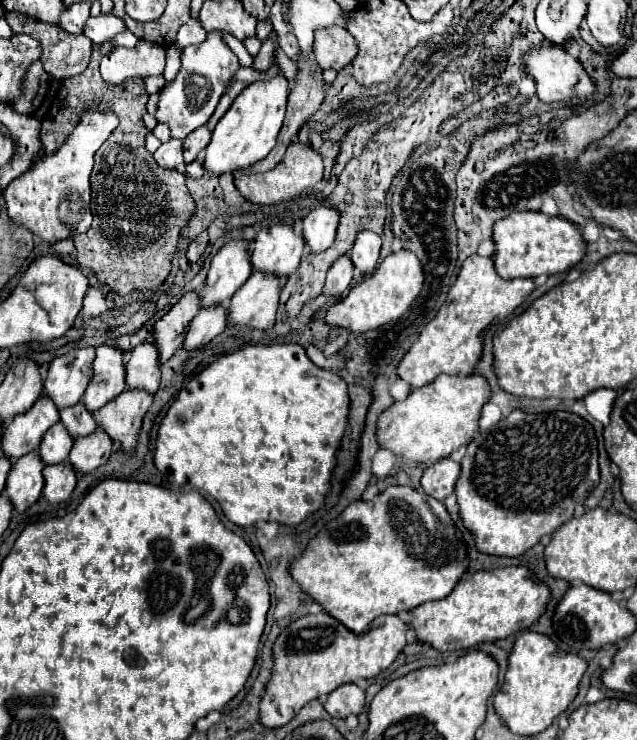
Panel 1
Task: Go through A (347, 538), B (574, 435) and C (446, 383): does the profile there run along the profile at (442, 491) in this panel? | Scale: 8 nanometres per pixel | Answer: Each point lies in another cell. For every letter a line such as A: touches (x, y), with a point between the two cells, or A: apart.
A: touches (433, 497)
B: touches (458, 477)
C: touches (438, 460)

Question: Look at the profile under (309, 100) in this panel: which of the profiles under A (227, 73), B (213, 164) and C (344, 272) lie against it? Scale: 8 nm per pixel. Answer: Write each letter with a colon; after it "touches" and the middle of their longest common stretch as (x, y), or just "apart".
A: apart
B: touches (278, 132)
C: apart

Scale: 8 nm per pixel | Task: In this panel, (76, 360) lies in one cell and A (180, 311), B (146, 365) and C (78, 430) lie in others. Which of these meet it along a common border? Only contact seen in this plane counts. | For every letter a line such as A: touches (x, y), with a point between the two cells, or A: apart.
A: apart
B: apart
C: touches (69, 406)

